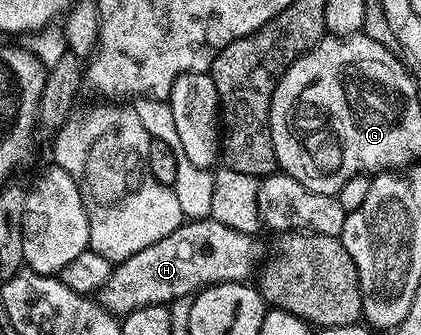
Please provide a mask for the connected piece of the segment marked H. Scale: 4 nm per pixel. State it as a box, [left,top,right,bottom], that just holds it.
[96,219,259,315]

